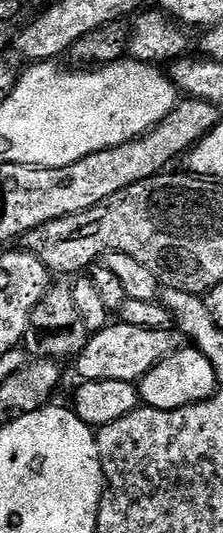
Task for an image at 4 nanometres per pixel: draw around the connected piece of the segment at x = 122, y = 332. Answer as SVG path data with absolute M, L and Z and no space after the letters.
M121 323L107 324L99 333L89 334L86 345L76 358L79 378L82 381L141 381L143 375L152 371L156 363L160 363L168 355L183 348L184 337L177 328L149 329L148 327L132 327Z

